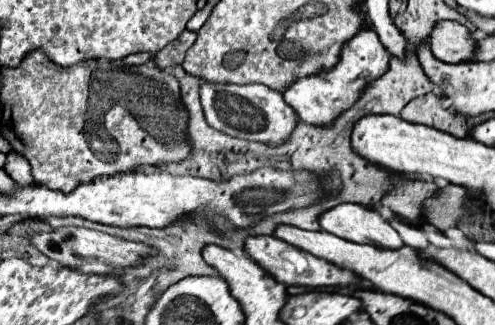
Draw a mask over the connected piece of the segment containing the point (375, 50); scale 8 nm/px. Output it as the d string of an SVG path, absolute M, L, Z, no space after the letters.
M366 26L360 28L354 38L350 38L338 56L338 62L332 70L320 70L318 74L306 76L306 78L298 78L296 82L292 82L286 90L284 90L284 100L294 108L294 112L298 114L298 118L306 124L330 124L340 112L344 112L346 108L350 108L356 98L360 96L362 88L372 82L374 78L378 78L380 74L384 74L384 68L388 68L388 60L390 54L388 50L382 46L378 34L374 32L374 28Z

